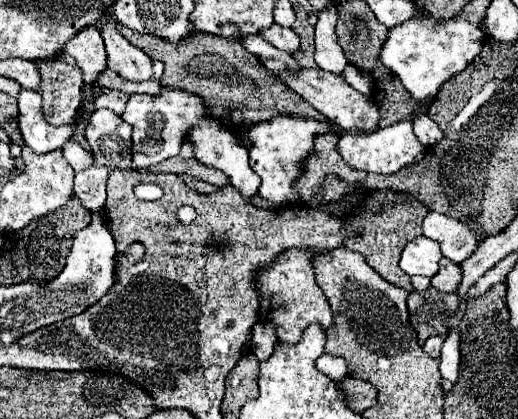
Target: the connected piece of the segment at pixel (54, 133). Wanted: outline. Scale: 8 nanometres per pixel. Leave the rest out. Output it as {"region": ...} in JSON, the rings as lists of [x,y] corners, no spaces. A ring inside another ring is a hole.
{"region":[[[21,88],[19,96],[19,124],[23,140],[37,152],[47,154],[53,150],[59,150],[71,136],[73,136],[73,124],[77,124],[77,116],[81,116],[81,108],[75,112],[75,120],[61,126],[61,128],[49,128],[49,124],[43,118],[41,112],[41,96],[35,90]]]}

